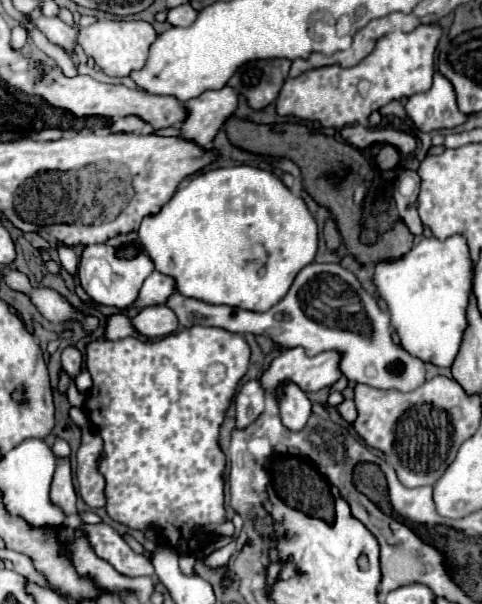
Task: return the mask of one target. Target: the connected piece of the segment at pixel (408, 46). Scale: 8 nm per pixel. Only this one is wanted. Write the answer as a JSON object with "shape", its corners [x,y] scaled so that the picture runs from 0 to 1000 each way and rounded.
{"shape":[[[876,40],[876,43],[859,46],[855,53],[817,50],[817,53],[805,53],[801,60],[793,60],[780,70],[780,79],[747,106],[730,109],[730,116],[722,116],[722,119],[714,119],[710,109],[693,106],[693,109],[668,109],[668,113],[639,116],[631,123],[622,123],[618,129],[598,129],[577,156],[573,185],[581,192],[610,192],[622,199],[664,202],[672,212],[714,212],[726,205],[755,205],[759,195],[776,182],[788,182],[805,169],[851,162],[855,156],[892,149],[896,126],[905,116],[900,113],[900,89],[905,89],[905,76],[909,76],[913,60],[917,60],[917,46],[909,40]]]}

